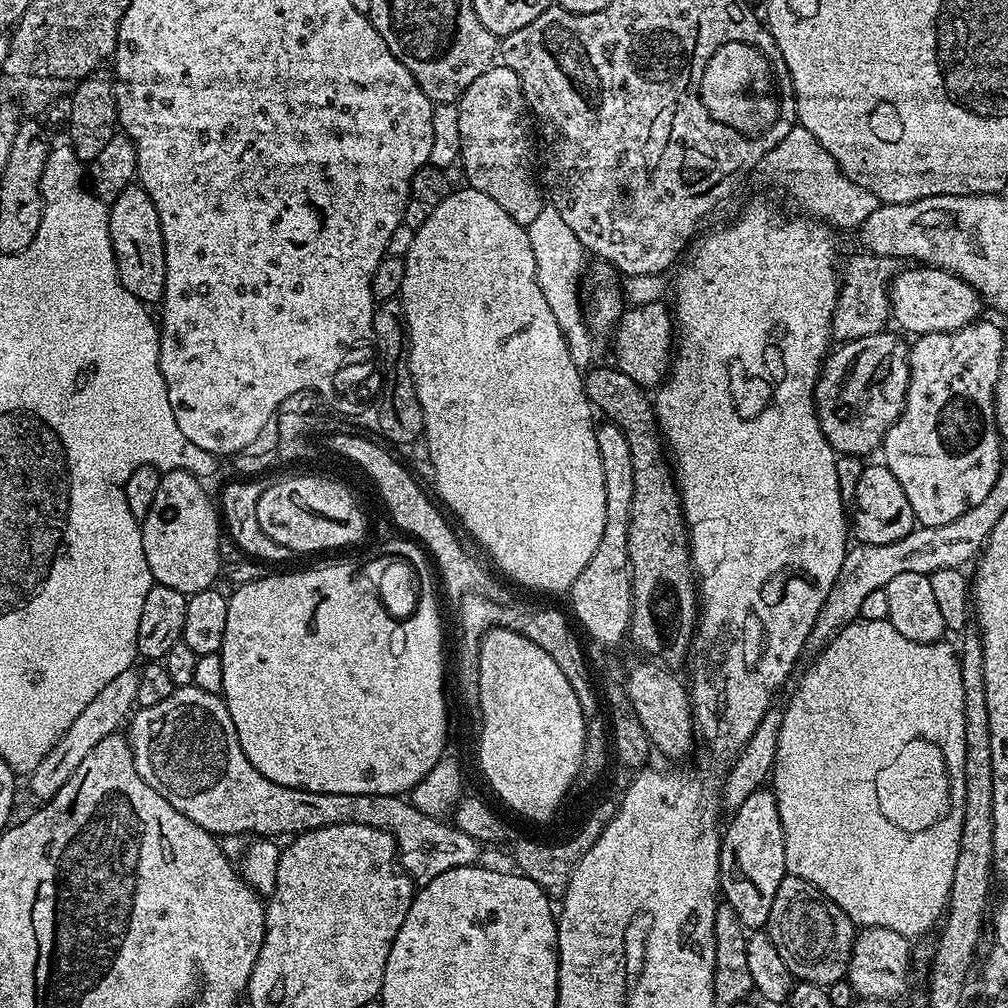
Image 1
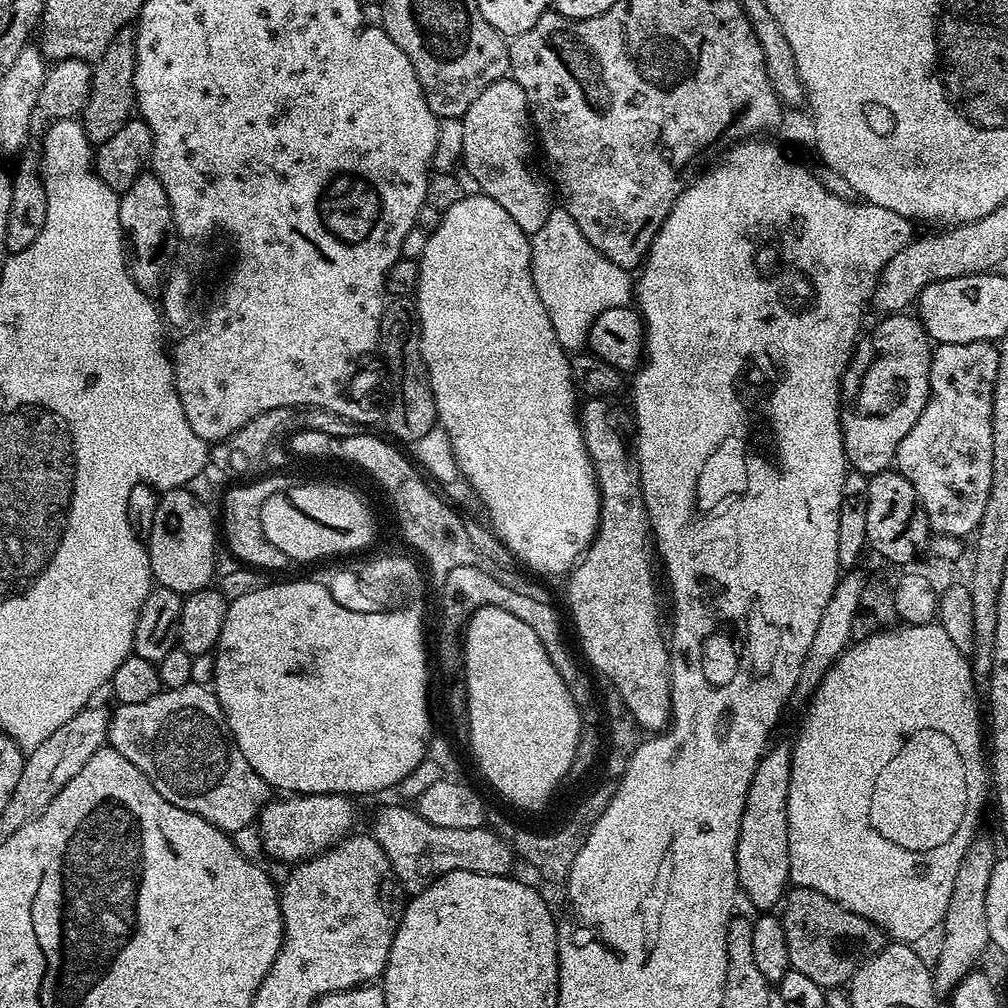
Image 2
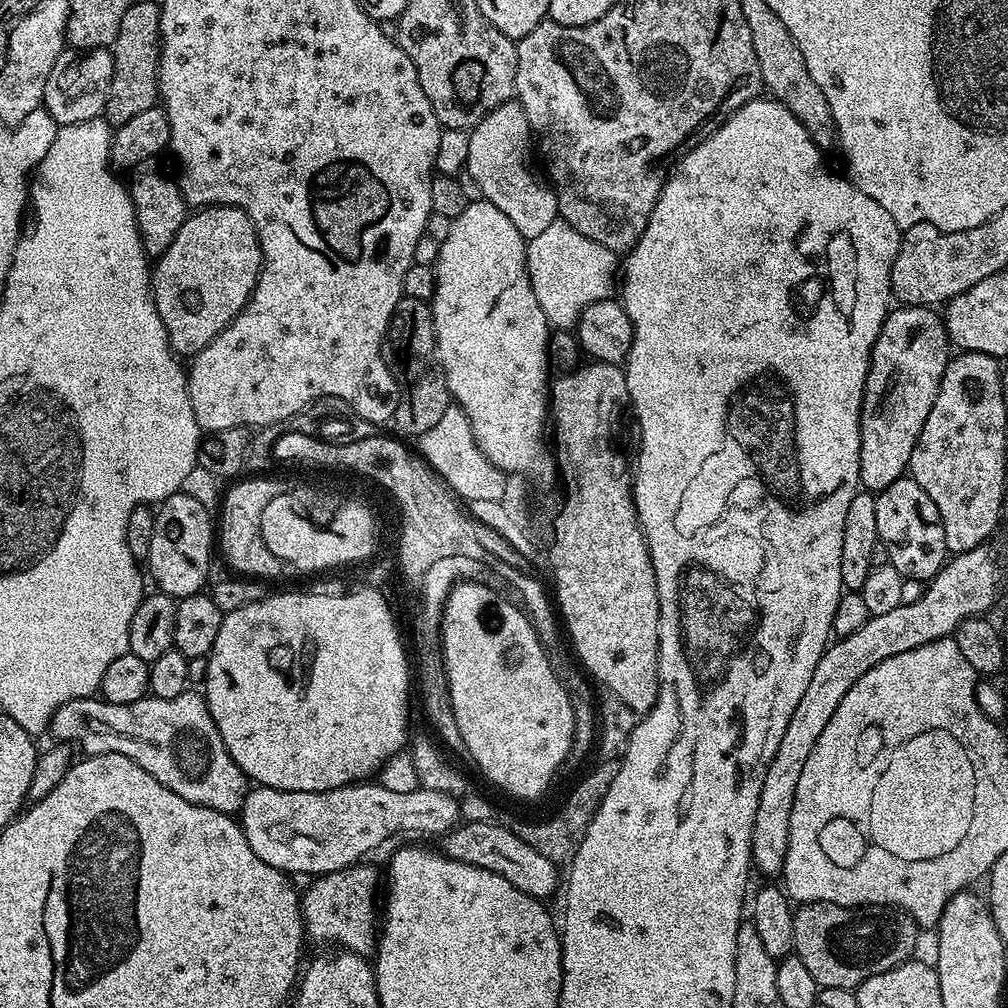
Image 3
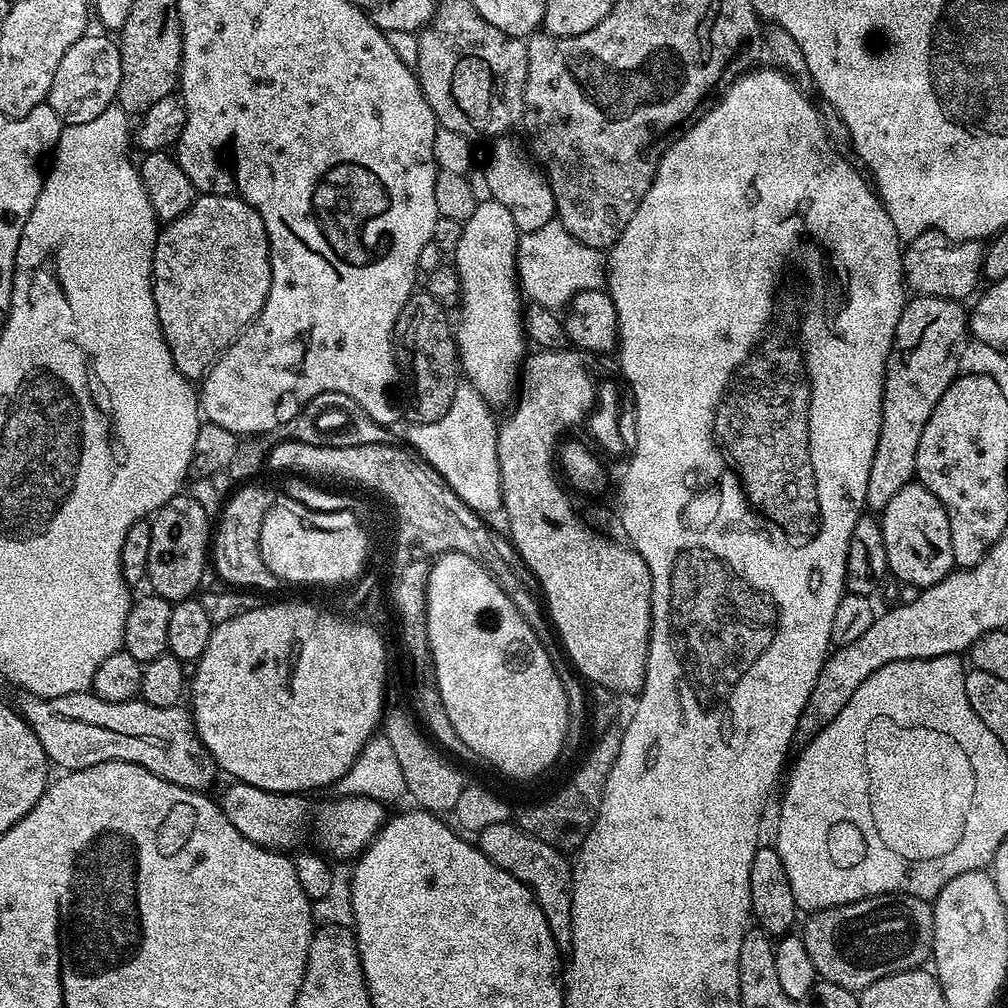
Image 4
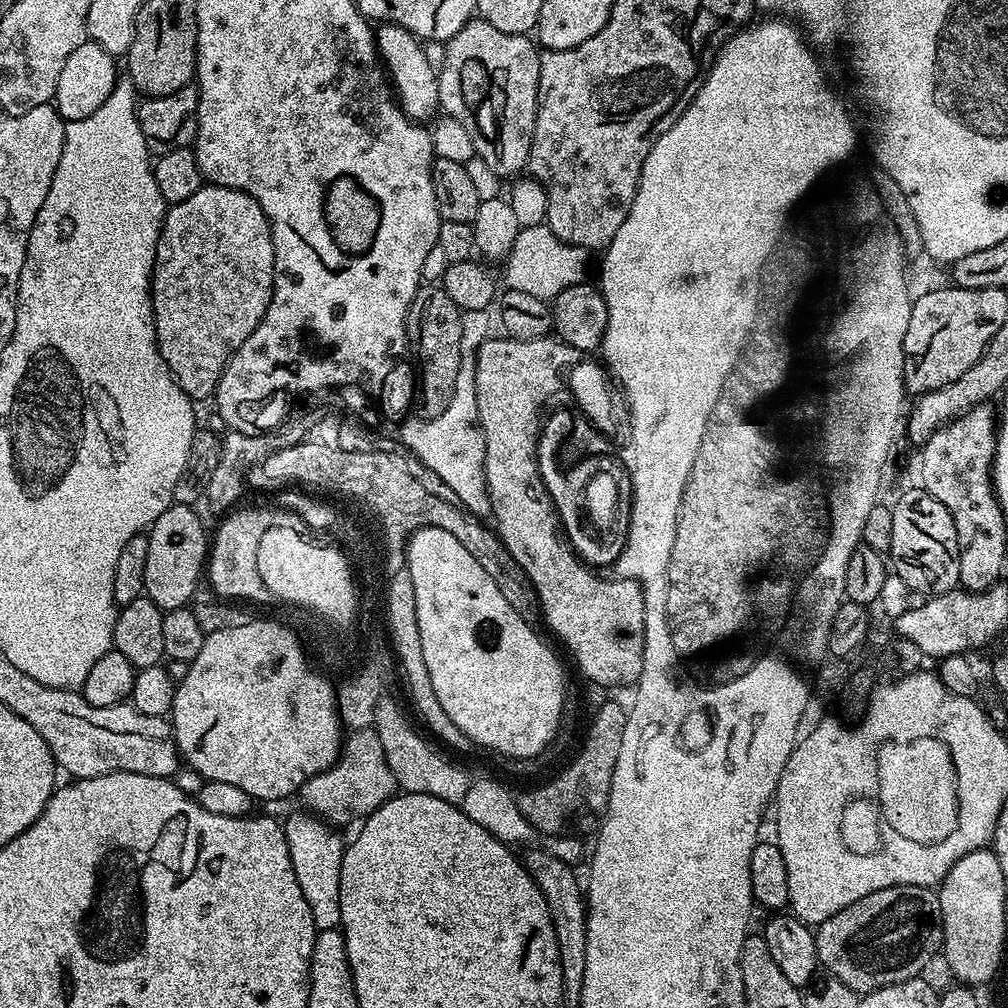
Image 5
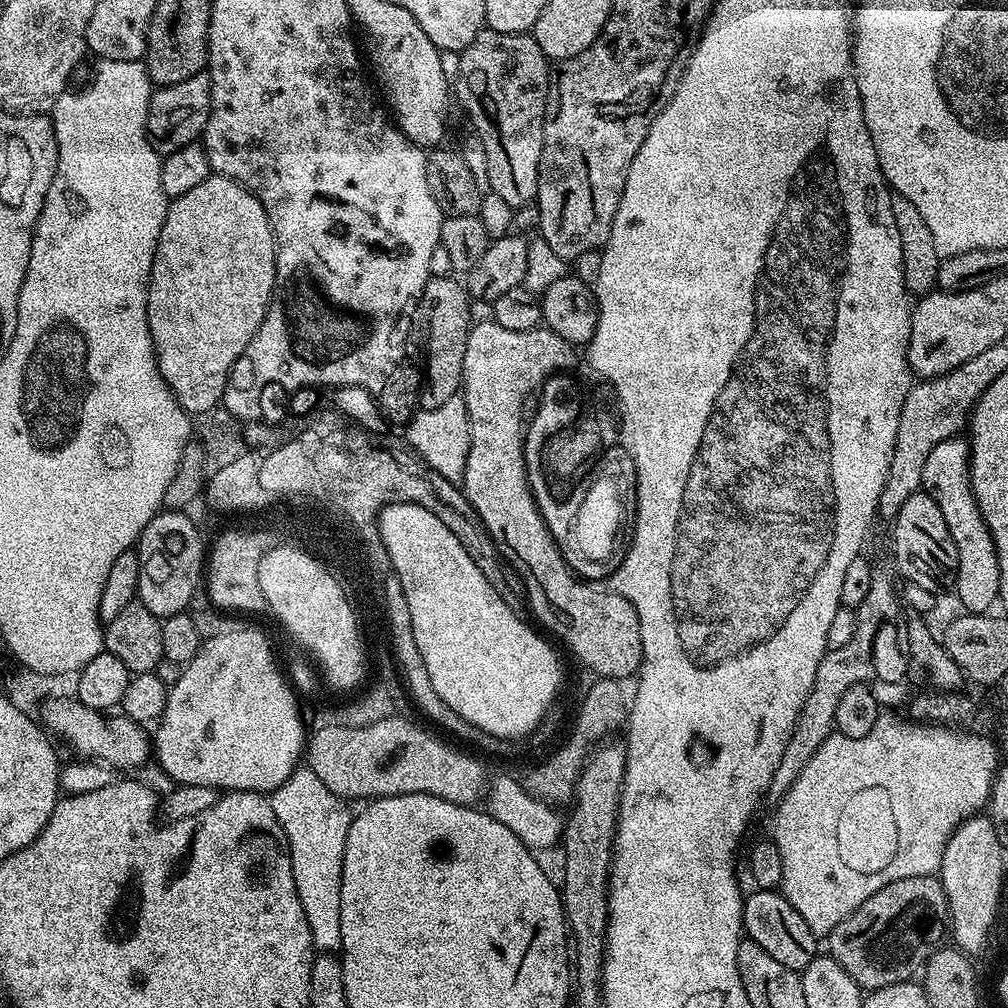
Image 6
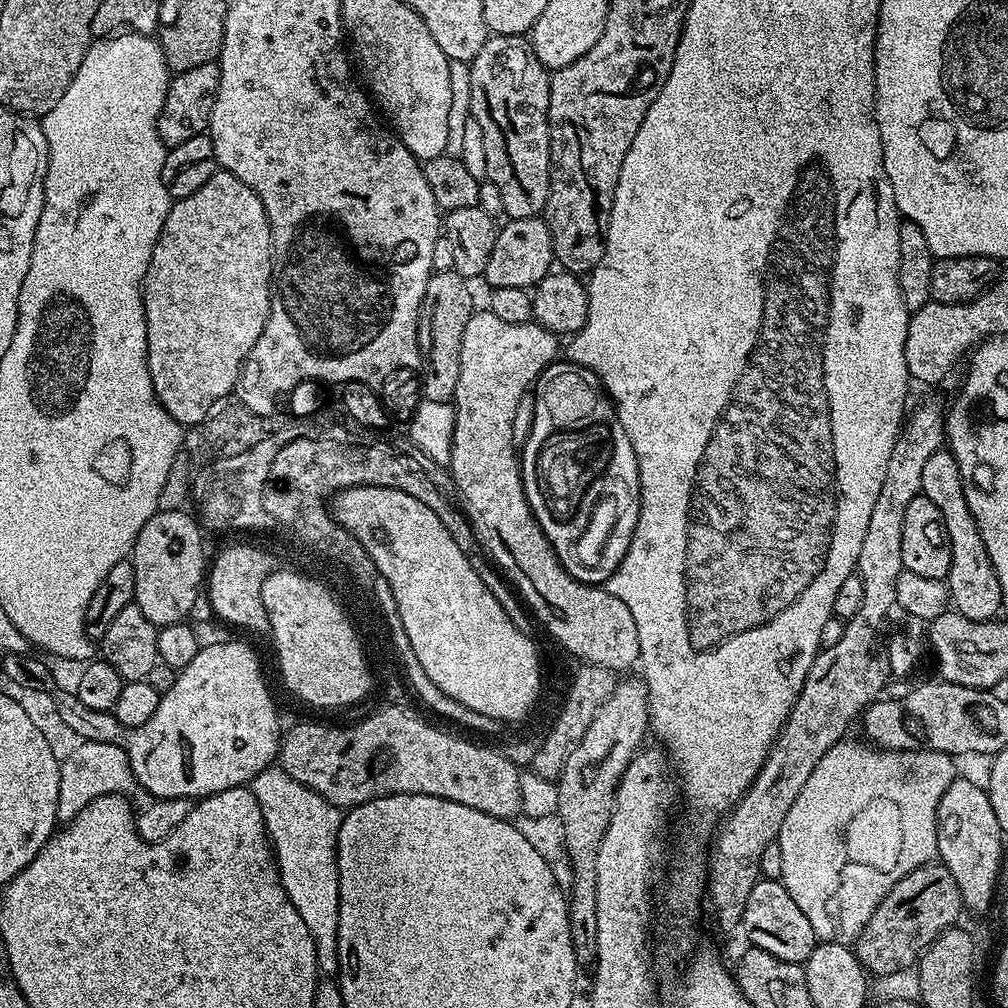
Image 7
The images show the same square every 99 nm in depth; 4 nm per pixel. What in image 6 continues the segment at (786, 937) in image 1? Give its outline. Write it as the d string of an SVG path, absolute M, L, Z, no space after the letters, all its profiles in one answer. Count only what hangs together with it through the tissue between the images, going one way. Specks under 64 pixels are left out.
M935 875L902 878L898 882L890 882L890 886L882 886L882 890L866 898L866 902L862 902L862 906L858 906L850 918L838 922L838 926L834 926L834 930L826 937L826 952L836 959L846 974L850 974L850 978L854 978L854 982L858 982L861 990L890 986L903 980L912 980L915 972L917 975L923 969L932 953L941 947L940 939L946 936L949 924L948 899L940 879Z

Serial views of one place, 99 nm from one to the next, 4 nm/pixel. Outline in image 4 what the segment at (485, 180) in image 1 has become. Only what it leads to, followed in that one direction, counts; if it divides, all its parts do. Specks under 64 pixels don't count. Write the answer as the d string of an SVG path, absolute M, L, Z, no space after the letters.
M500 138L493 143L496 145L488 156L488 165L483 165L482 171L486 183L490 186L492 199L502 202L502 206L510 210L517 232L523 234L539 230L553 220L556 215L556 203L548 185L548 177L526 151L525 145L523 148L518 141L508 139L512 138Z

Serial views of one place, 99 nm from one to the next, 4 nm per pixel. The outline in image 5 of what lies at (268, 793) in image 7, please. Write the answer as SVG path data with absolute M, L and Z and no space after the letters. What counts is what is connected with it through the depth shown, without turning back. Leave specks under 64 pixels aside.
M300 811L304 812L292 812L288 820L283 821L298 886L302 886L306 906L310 906L310 914L314 914L317 929L340 928L340 867L346 840L336 833L339 831L329 821L321 820L311 811Z

